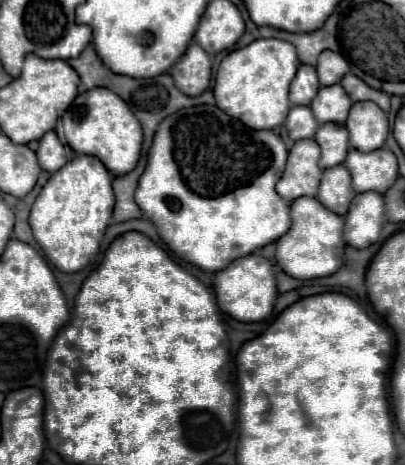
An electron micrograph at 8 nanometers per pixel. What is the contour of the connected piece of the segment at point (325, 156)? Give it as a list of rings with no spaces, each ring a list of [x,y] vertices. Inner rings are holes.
[[[324,123],[316,131],[314,139],[322,149],[322,157],[320,157],[320,167],[322,169],[344,163],[346,153],[348,153],[348,131],[346,131],[344,125]]]

